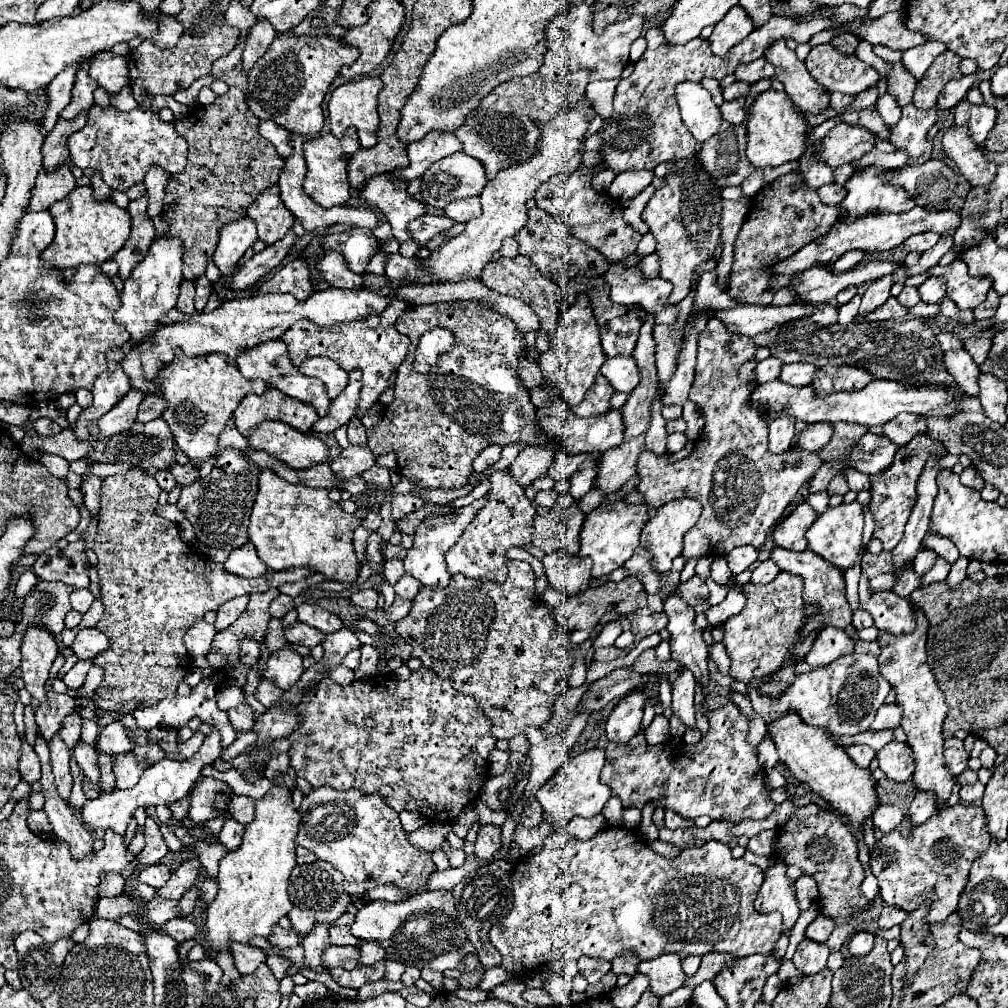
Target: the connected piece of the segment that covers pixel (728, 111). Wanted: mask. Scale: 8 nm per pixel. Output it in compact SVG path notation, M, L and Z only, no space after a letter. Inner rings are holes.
M744 98L742 100L732 100L732 102L724 102L720 106L720 112L722 112L722 118L730 124L742 124L746 120L746 114L744 114Z

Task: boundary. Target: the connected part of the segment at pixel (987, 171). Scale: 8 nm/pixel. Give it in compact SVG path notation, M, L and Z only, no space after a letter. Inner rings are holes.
M950 128L942 138L944 152L956 162L960 174L968 180L972 188L988 188L994 182L998 166L988 162L980 148L966 136L966 128Z

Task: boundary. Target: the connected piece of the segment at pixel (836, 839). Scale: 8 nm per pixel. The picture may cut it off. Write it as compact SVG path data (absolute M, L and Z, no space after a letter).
M818 804L802 806L784 826L778 830L778 842L774 856L782 862L792 862L812 876L818 884L818 904L822 914L832 916L838 924L850 918L848 906L866 908L868 900L858 892L858 886L864 880L864 868L858 860L856 838L836 812L824 810Z

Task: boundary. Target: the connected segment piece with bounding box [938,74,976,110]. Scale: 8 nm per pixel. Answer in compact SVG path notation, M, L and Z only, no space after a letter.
M968 74L968 76L962 76L960 80L952 80L950 84L946 84L942 94L938 96L938 108L950 110L952 106L956 106L966 96L966 92L972 88L974 82L976 82L976 74Z

